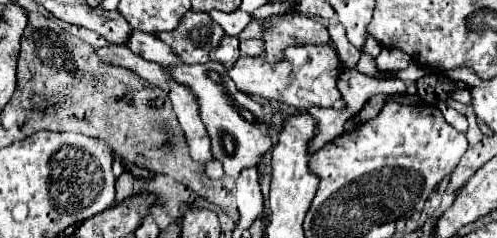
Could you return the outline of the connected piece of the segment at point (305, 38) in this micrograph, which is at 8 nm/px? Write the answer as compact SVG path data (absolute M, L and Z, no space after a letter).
M284 16L272 18L272 26L264 32L266 42L266 60L274 62L282 58L282 50L286 46L302 46L302 44L328 44L330 36L326 26L302 16Z

